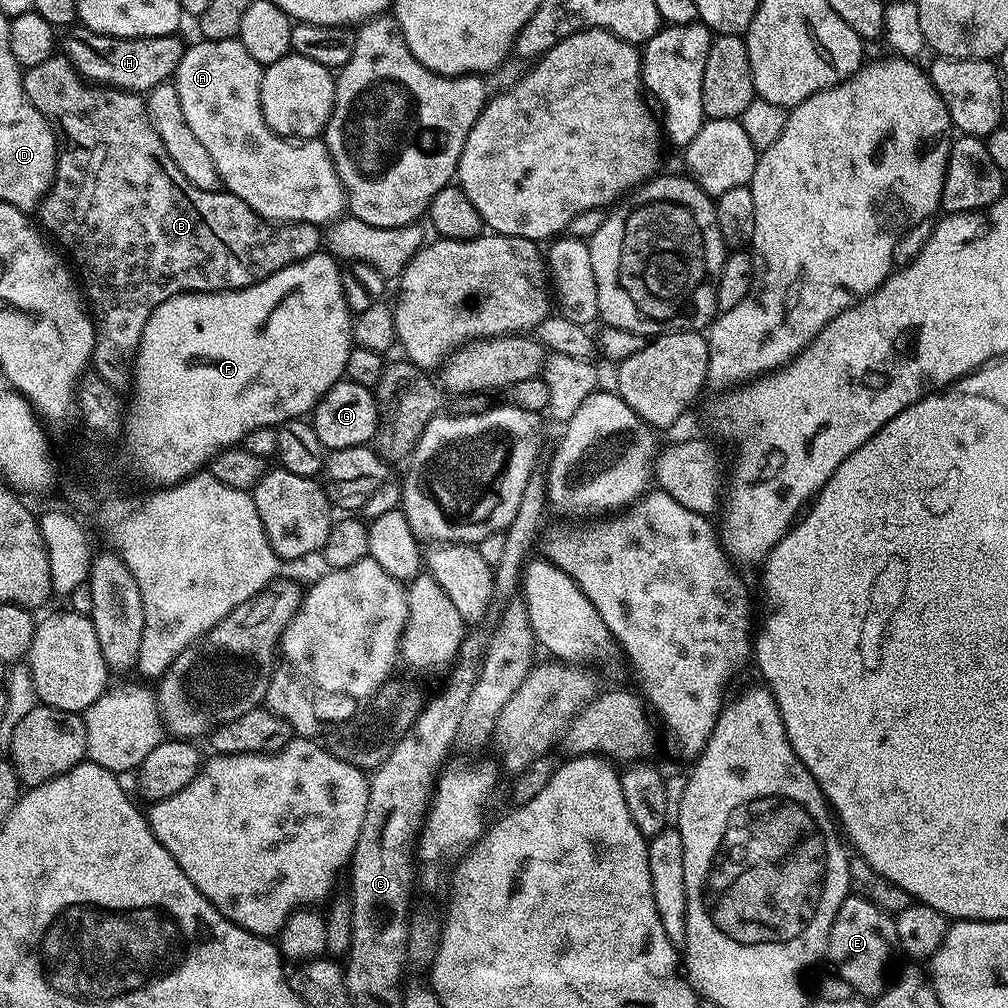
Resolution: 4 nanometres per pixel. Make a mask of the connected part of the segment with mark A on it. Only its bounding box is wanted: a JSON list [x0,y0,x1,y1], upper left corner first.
[174,38,346,226]

